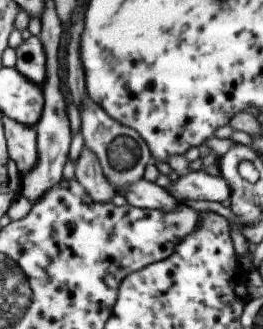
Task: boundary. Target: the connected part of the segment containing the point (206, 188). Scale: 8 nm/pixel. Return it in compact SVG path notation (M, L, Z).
M191 170L177 181L170 183L167 190L177 201L225 201L231 197L228 181L221 175L212 176L205 170Z

